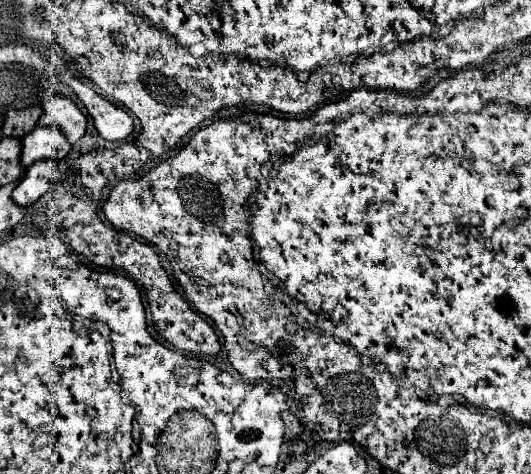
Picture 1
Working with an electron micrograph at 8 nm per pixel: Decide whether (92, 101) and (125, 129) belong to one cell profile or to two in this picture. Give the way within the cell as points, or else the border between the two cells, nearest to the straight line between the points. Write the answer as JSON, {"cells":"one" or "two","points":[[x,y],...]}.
{"cells":"one","points":[[112,112]]}

